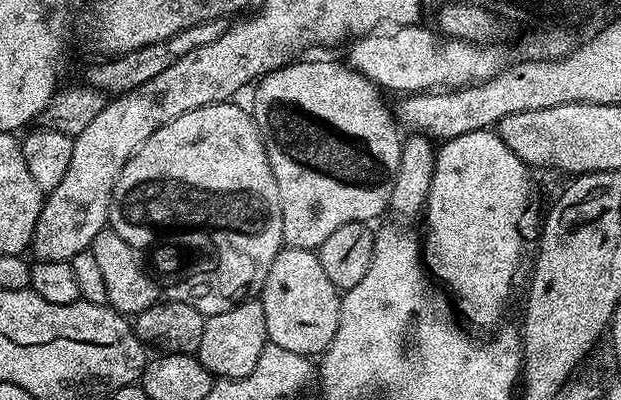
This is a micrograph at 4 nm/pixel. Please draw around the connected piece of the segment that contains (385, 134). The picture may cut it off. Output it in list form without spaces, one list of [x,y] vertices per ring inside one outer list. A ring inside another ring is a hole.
[[[302,60],[297,62],[287,62],[275,72],[268,72],[261,80],[257,81],[254,92],[254,108],[252,115],[258,124],[258,129],[264,142],[264,150],[268,154],[268,162],[272,166],[272,174],[276,178],[276,186],[280,190],[280,210],[282,211],[282,238],[291,248],[308,248],[316,250],[328,238],[328,234],[333,234],[340,230],[348,222],[374,222],[381,212],[385,213],[390,206],[392,198],[392,186],[396,182],[396,170],[400,170],[400,154],[402,153],[403,137],[398,136],[400,125],[395,113],[386,105],[387,97],[383,89],[377,84],[373,84],[364,74],[351,68],[349,63],[337,64],[334,60]]]

